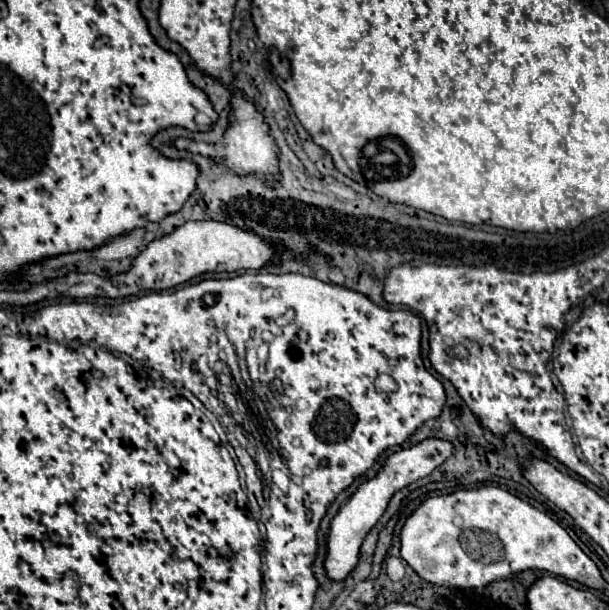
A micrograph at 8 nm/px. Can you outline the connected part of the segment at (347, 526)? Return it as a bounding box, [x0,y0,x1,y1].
[324,439,452,581]

